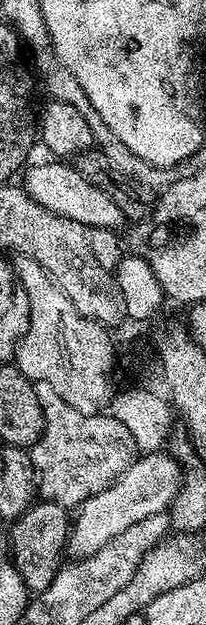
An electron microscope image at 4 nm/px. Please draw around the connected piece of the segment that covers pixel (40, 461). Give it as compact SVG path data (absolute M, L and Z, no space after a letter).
M36 382L35 391L43 413L43 431L29 453L37 473L38 493L52 498L59 505L56 507L74 507L109 488L109 484L116 482L130 468L137 454L135 441L129 428L125 428L121 420L112 418L110 413L77 412L77 408L61 400L57 391L44 382Z

